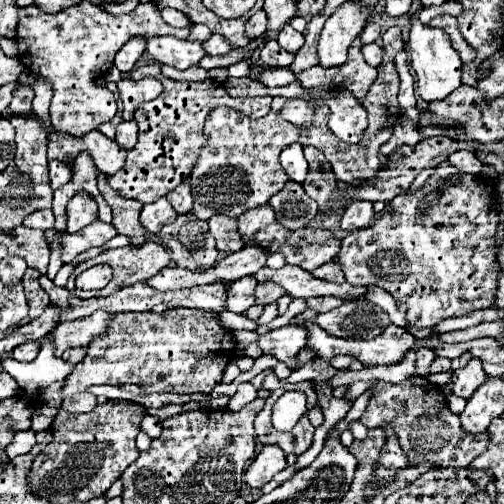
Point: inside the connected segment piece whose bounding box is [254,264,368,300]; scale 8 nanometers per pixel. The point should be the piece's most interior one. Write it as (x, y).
(298, 283)

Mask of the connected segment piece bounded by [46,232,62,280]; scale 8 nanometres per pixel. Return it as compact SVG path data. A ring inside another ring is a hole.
M56 232L56 238L52 242L52 256L50 256L50 264L48 264L48 272L46 276L52 280L56 276L56 272L62 268L62 260L60 260L60 234L62 232Z

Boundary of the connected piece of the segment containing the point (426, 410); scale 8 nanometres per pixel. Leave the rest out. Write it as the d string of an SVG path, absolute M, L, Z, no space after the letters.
M412 376L400 384L378 382L374 388L374 396L362 416L362 424L366 428L378 428L382 424L392 424L396 436L400 438L400 446L418 466L422 462L434 462L436 466L452 466L466 468L478 454L482 454L490 442L486 432L468 434L460 426L460 418L448 410L444 394L438 386L430 384L426 378Z

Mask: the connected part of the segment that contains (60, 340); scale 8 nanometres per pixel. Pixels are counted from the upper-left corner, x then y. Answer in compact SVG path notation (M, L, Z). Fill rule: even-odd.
M96 310L94 314L90 314L86 318L60 322L50 332L50 340L56 348L56 356L62 356L64 350L74 348L74 346L88 346L96 336L106 332L110 318L112 318L112 314L108 314L104 310Z

